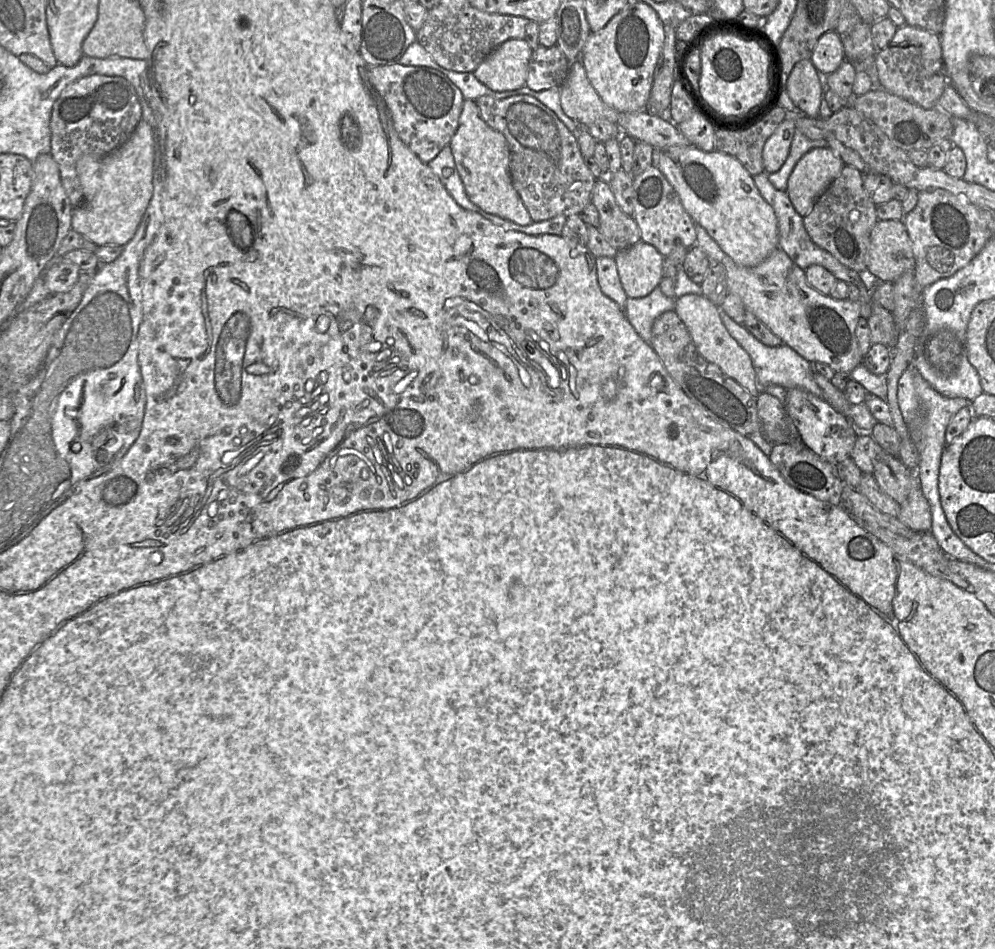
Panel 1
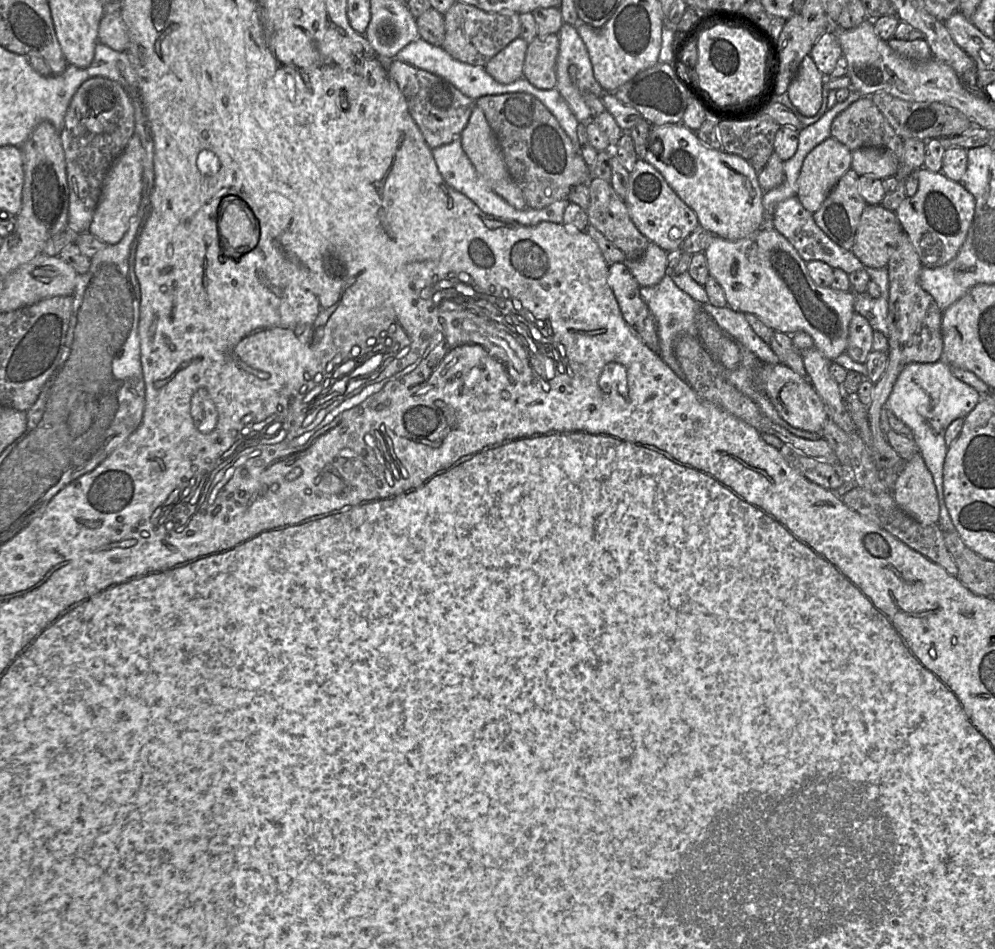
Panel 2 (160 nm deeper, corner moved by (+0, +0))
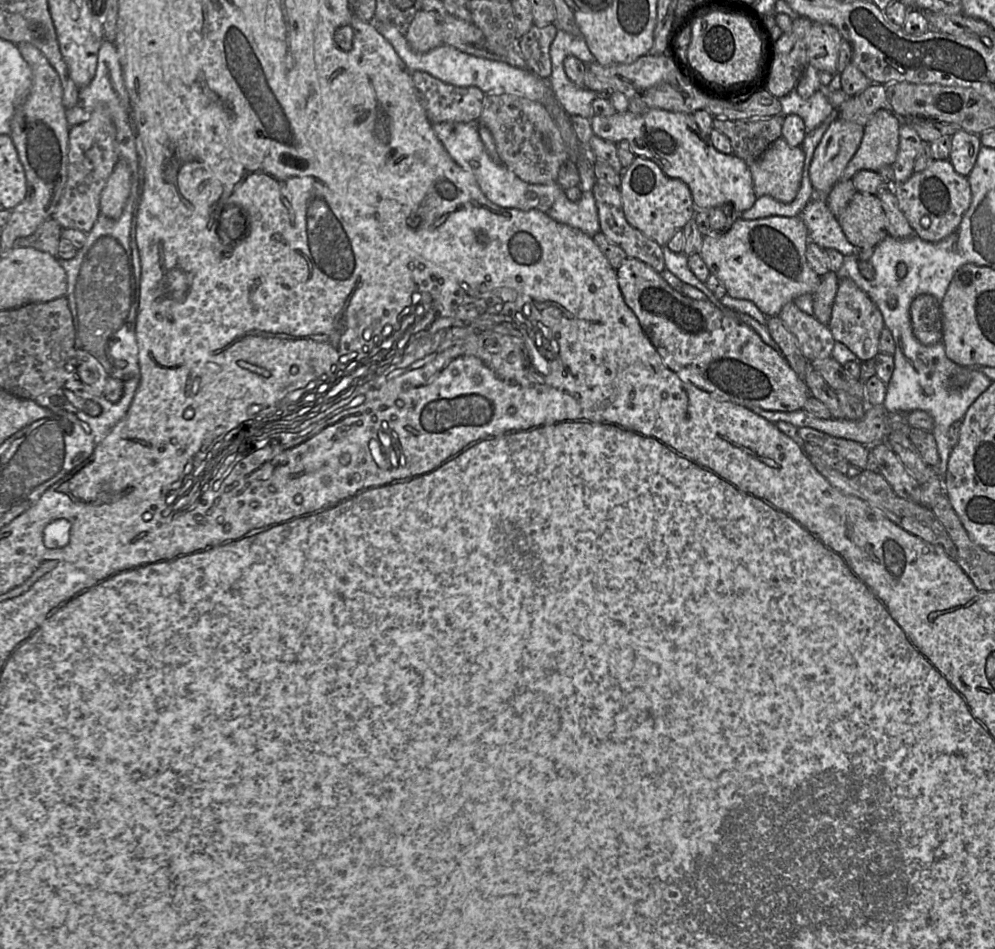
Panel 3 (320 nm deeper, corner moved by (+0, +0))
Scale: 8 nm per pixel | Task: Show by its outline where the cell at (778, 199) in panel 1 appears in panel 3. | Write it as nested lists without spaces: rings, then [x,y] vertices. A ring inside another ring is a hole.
[[[813,197],[799,214],[807,227],[809,241],[822,249],[835,249],[844,256],[858,257],[858,247],[846,238],[838,220],[826,205],[825,199]]]

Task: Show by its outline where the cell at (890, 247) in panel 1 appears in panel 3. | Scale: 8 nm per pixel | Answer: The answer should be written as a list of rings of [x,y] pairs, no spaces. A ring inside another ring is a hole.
[[[857,191],[838,222],[848,241],[860,248],[876,247],[887,235],[887,220],[878,195]]]

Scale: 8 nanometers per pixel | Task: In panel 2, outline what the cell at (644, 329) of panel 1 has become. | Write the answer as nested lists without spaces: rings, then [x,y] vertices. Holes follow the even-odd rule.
[[[668,273],[657,285],[640,287],[639,294],[656,321],[659,338],[659,356],[677,376],[683,378],[682,370],[674,353],[674,347],[677,339],[683,335],[698,337],[695,318],[702,306],[687,293],[679,289]]]

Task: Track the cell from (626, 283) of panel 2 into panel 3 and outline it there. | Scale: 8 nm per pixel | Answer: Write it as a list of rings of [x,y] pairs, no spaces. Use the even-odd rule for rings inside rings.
[[[627,258],[621,267],[617,270],[617,279],[620,288],[620,292],[624,298],[626,305],[636,315],[641,328],[643,329],[646,336],[651,341],[659,355],[661,356],[664,364],[673,372],[675,372],[682,380],[693,384],[701,390],[704,390],[714,397],[723,399],[728,402],[732,402],[737,405],[741,405],[749,408],[761,408],[768,411],[778,412],[793,412],[801,410],[804,407],[805,402],[810,396],[809,389],[805,382],[800,378],[797,373],[789,365],[788,361],[782,355],[778,353],[772,347],[768,346],[763,342],[761,337],[747,324],[741,322],[733,317],[725,315],[717,306],[715,306],[709,299],[706,301],[700,301],[692,299],[684,294],[674,290],[663,278],[657,273],[651,266],[644,262],[634,259]]]

